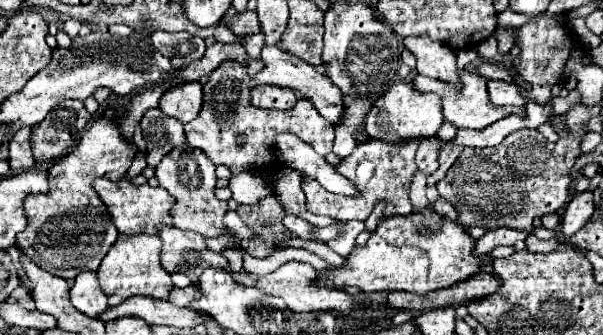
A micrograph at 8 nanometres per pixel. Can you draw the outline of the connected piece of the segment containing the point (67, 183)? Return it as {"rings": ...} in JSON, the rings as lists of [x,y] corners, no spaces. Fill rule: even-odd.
{"rings":[[[106,107],[104,115],[90,125],[74,151],[52,163],[48,169],[48,193],[28,195],[24,199],[28,225],[16,237],[16,245],[22,247],[38,267],[52,275],[58,273],[64,279],[76,277],[80,271],[96,271],[102,257],[118,239],[118,231],[92,183],[96,177],[122,179],[134,155],[136,145],[122,135],[116,109]]]}

